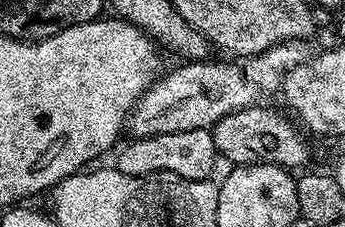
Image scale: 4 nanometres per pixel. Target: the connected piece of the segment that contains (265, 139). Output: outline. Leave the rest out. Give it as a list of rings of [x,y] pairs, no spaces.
[[[259,105],[228,113],[228,117],[214,124],[212,134],[219,156],[225,162],[227,159],[227,164],[230,165],[271,163],[287,169],[304,166],[310,159],[310,147],[306,144],[307,136],[293,122],[290,124],[280,112],[266,106],[270,105]]]

